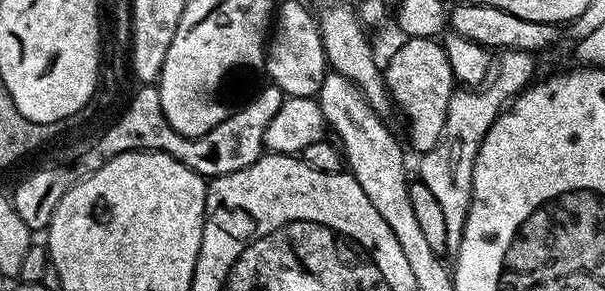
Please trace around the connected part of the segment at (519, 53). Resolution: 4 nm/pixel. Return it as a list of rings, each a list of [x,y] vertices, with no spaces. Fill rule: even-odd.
[[[504,49],[493,66],[493,73],[485,84],[478,88],[456,88],[449,100],[449,112],[445,116],[443,135],[434,148],[422,155],[419,161],[418,181],[430,188],[434,198],[441,204],[445,212],[445,232],[447,233],[448,251],[459,249],[461,236],[465,228],[467,213],[471,207],[473,192],[473,168],[477,160],[477,152],[489,132],[489,128],[503,113],[505,107],[516,96],[527,89],[536,77],[534,53],[523,50]]]

